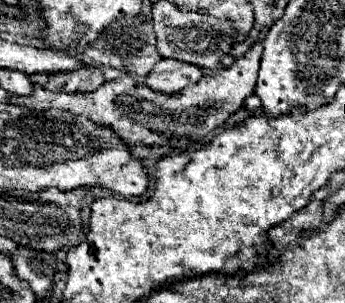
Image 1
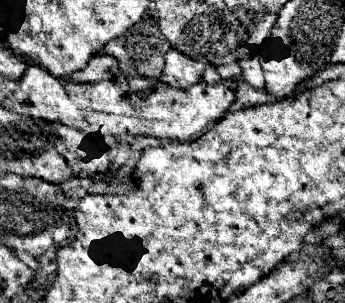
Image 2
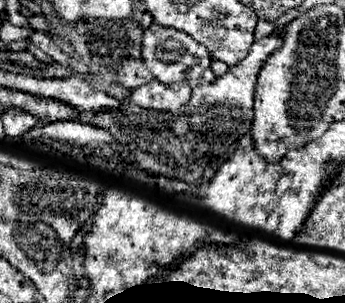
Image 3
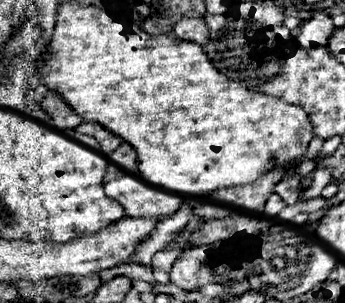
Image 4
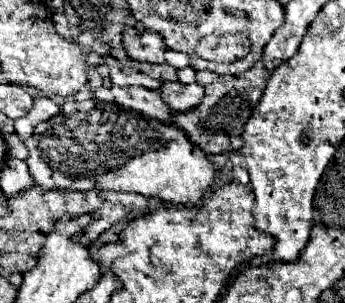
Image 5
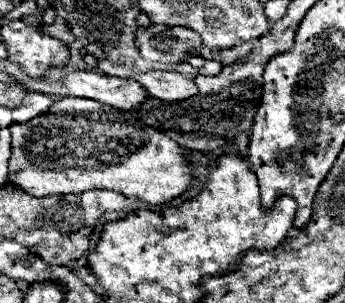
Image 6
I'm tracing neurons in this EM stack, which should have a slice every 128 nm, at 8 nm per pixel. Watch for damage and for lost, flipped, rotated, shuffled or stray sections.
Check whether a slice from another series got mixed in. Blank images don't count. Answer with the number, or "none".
4

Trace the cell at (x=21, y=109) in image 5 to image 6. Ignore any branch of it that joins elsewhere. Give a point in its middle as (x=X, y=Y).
(x=9, y=96)

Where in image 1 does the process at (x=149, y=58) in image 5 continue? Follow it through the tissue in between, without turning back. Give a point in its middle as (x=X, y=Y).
(x=200, y=40)

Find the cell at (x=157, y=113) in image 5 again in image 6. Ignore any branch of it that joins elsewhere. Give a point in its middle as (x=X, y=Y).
(x=122, y=94)

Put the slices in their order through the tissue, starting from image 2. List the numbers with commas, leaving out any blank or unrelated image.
2, 1, 3, 6, 5

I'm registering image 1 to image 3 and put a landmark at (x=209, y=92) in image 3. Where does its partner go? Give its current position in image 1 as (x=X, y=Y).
(x=213, y=79)

